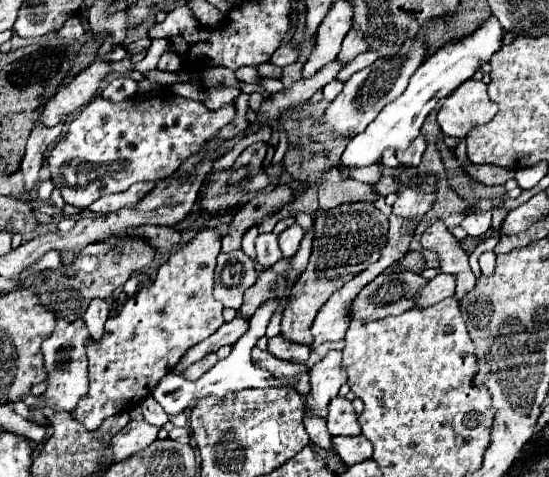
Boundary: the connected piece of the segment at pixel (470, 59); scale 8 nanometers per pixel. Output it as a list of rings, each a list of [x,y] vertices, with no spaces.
[[[490,17],[474,35],[464,37],[462,41],[450,41],[444,45],[436,55],[428,57],[416,73],[410,77],[408,89],[392,103],[388,103],[378,117],[368,125],[364,133],[354,135],[344,153],[338,159],[338,173],[344,179],[350,179],[350,171],[360,169],[360,167],[370,167],[370,165],[380,165],[384,151],[404,151],[410,147],[410,143],[420,135],[420,127],[426,119],[426,115],[436,107],[436,101],[440,97],[446,97],[452,89],[456,89],[460,83],[470,79],[478,65],[482,61],[488,61],[496,49],[500,49],[500,39],[504,35],[504,29],[500,27],[496,17]]]

